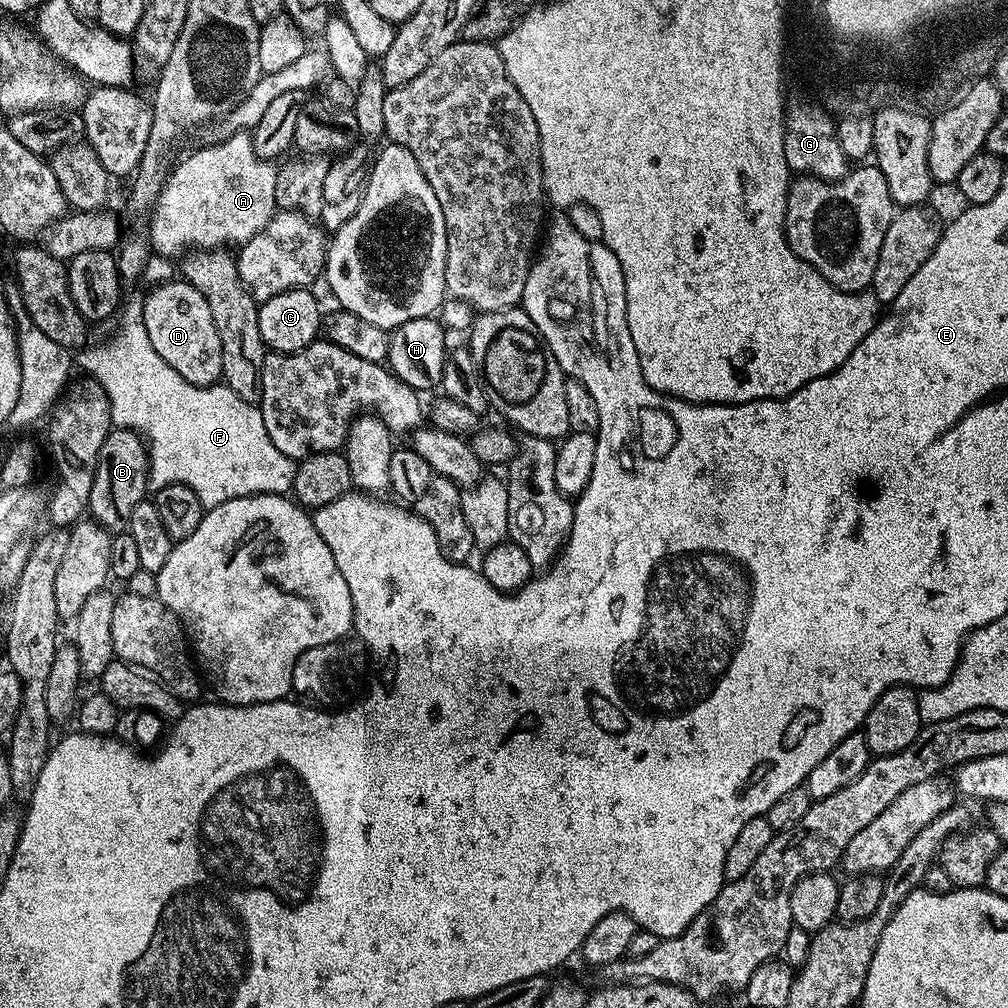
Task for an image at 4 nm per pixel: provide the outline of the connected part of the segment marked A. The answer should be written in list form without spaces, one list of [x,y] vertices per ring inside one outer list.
[[[236,131],[224,138],[221,144],[212,144],[209,148],[200,148],[190,153],[168,173],[168,181],[162,186],[156,205],[146,221],[146,235],[155,255],[180,258],[193,250],[232,246],[228,244],[239,246],[254,238],[254,234],[263,230],[266,222],[270,222],[270,218],[276,215],[278,209],[274,198],[274,182],[277,165],[260,160],[247,131]]]

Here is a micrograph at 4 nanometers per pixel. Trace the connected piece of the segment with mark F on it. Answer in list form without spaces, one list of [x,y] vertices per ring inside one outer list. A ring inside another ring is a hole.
[[[132,296],[123,301],[122,307],[118,312],[120,318],[120,329],[116,332],[112,344],[108,344],[105,348],[88,348],[85,347],[79,353],[78,364],[85,368],[87,375],[91,379],[100,384],[105,392],[106,398],[109,400],[109,412],[112,424],[116,428],[130,428],[133,432],[140,435],[148,450],[148,486],[149,489],[155,490],[165,488],[171,484],[181,484],[194,492],[199,498],[200,504],[205,510],[218,506],[222,502],[230,502],[234,498],[242,498],[243,496],[278,496],[288,494],[292,491],[292,483],[294,482],[294,474],[296,473],[297,461],[290,459],[286,454],[282,454],[282,450],[278,450],[278,446],[274,446],[274,442],[270,442],[270,434],[266,434],[266,422],[262,422],[262,414],[257,405],[250,402],[242,402],[242,398],[238,398],[238,394],[234,394],[234,390],[230,390],[227,384],[221,382],[211,384],[203,388],[202,386],[194,386],[190,382],[186,382],[186,378],[182,378],[182,374],[178,374],[178,370],[174,370],[166,362],[166,358],[162,358],[162,354],[158,354],[158,350],[154,350],[154,346],[150,346],[150,334],[146,334],[146,318],[144,317],[144,296]]]

